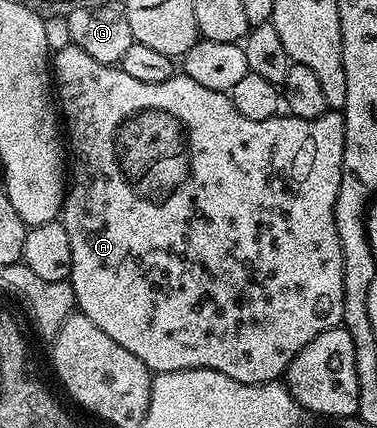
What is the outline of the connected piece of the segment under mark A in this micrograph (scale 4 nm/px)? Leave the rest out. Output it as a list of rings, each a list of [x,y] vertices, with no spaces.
[[[68,41],[65,44],[65,47],[60,47],[57,51],[55,48],[50,59],[50,70],[54,80],[54,95],[58,100],[58,111],[66,124],[66,147],[70,152],[70,182],[66,187],[62,222],[66,229],[66,237],[70,237],[70,257],[72,258],[70,282],[76,294],[79,314],[90,317],[90,321],[94,321],[94,325],[98,325],[98,329],[102,329],[106,337],[114,337],[114,341],[118,341],[122,349],[134,353],[134,357],[138,357],[138,361],[145,363],[149,371],[153,373],[210,369],[218,373],[226,373],[226,377],[234,377],[234,381],[243,383],[271,383],[279,380],[287,372],[290,361],[294,361],[294,357],[298,357],[298,353],[302,353],[302,349],[306,349],[306,345],[310,345],[310,341],[318,337],[318,333],[331,327],[341,326],[344,321],[344,258],[342,257],[342,245],[338,241],[338,225],[334,219],[334,205],[338,201],[338,185],[342,181],[343,114],[339,110],[328,109],[316,119],[299,119],[289,113],[277,113],[268,120],[250,121],[249,118],[238,113],[228,93],[206,89],[206,85],[198,85],[198,81],[194,81],[188,75],[177,73],[171,75],[166,81],[158,81],[158,85],[146,85],[146,81],[134,81],[134,77],[129,77],[118,65],[108,66],[99,63],[73,42]]]

